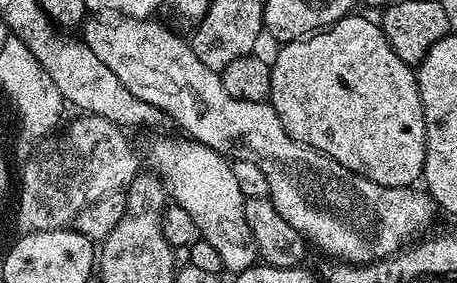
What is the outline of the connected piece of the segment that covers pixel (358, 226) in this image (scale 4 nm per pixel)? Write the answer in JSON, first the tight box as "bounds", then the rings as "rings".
{"bounds":[84,17,435,267],"rings":[[[126,17],[109,20],[113,21],[89,19],[84,22],[85,46],[95,51],[95,55],[99,55],[99,59],[107,63],[111,71],[115,71],[119,83],[123,83],[131,95],[160,109],[168,120],[170,117],[177,121],[182,134],[211,147],[226,159],[255,163],[267,177],[268,198],[275,211],[279,211],[279,215],[283,215],[283,219],[287,219],[287,223],[291,223],[291,227],[295,227],[295,231],[299,231],[310,246],[318,245],[327,256],[338,257],[341,263],[369,267],[374,264],[372,261],[381,261],[391,256],[396,249],[404,250],[416,233],[423,232],[432,223],[435,205],[428,192],[417,187],[383,187],[363,175],[352,173],[326,153],[296,141],[283,127],[272,104],[265,101],[240,101],[227,95],[220,72],[199,63],[199,55],[195,55],[192,44],[186,38],[184,41],[179,34],[172,33],[167,26],[160,25],[157,19]]]}

